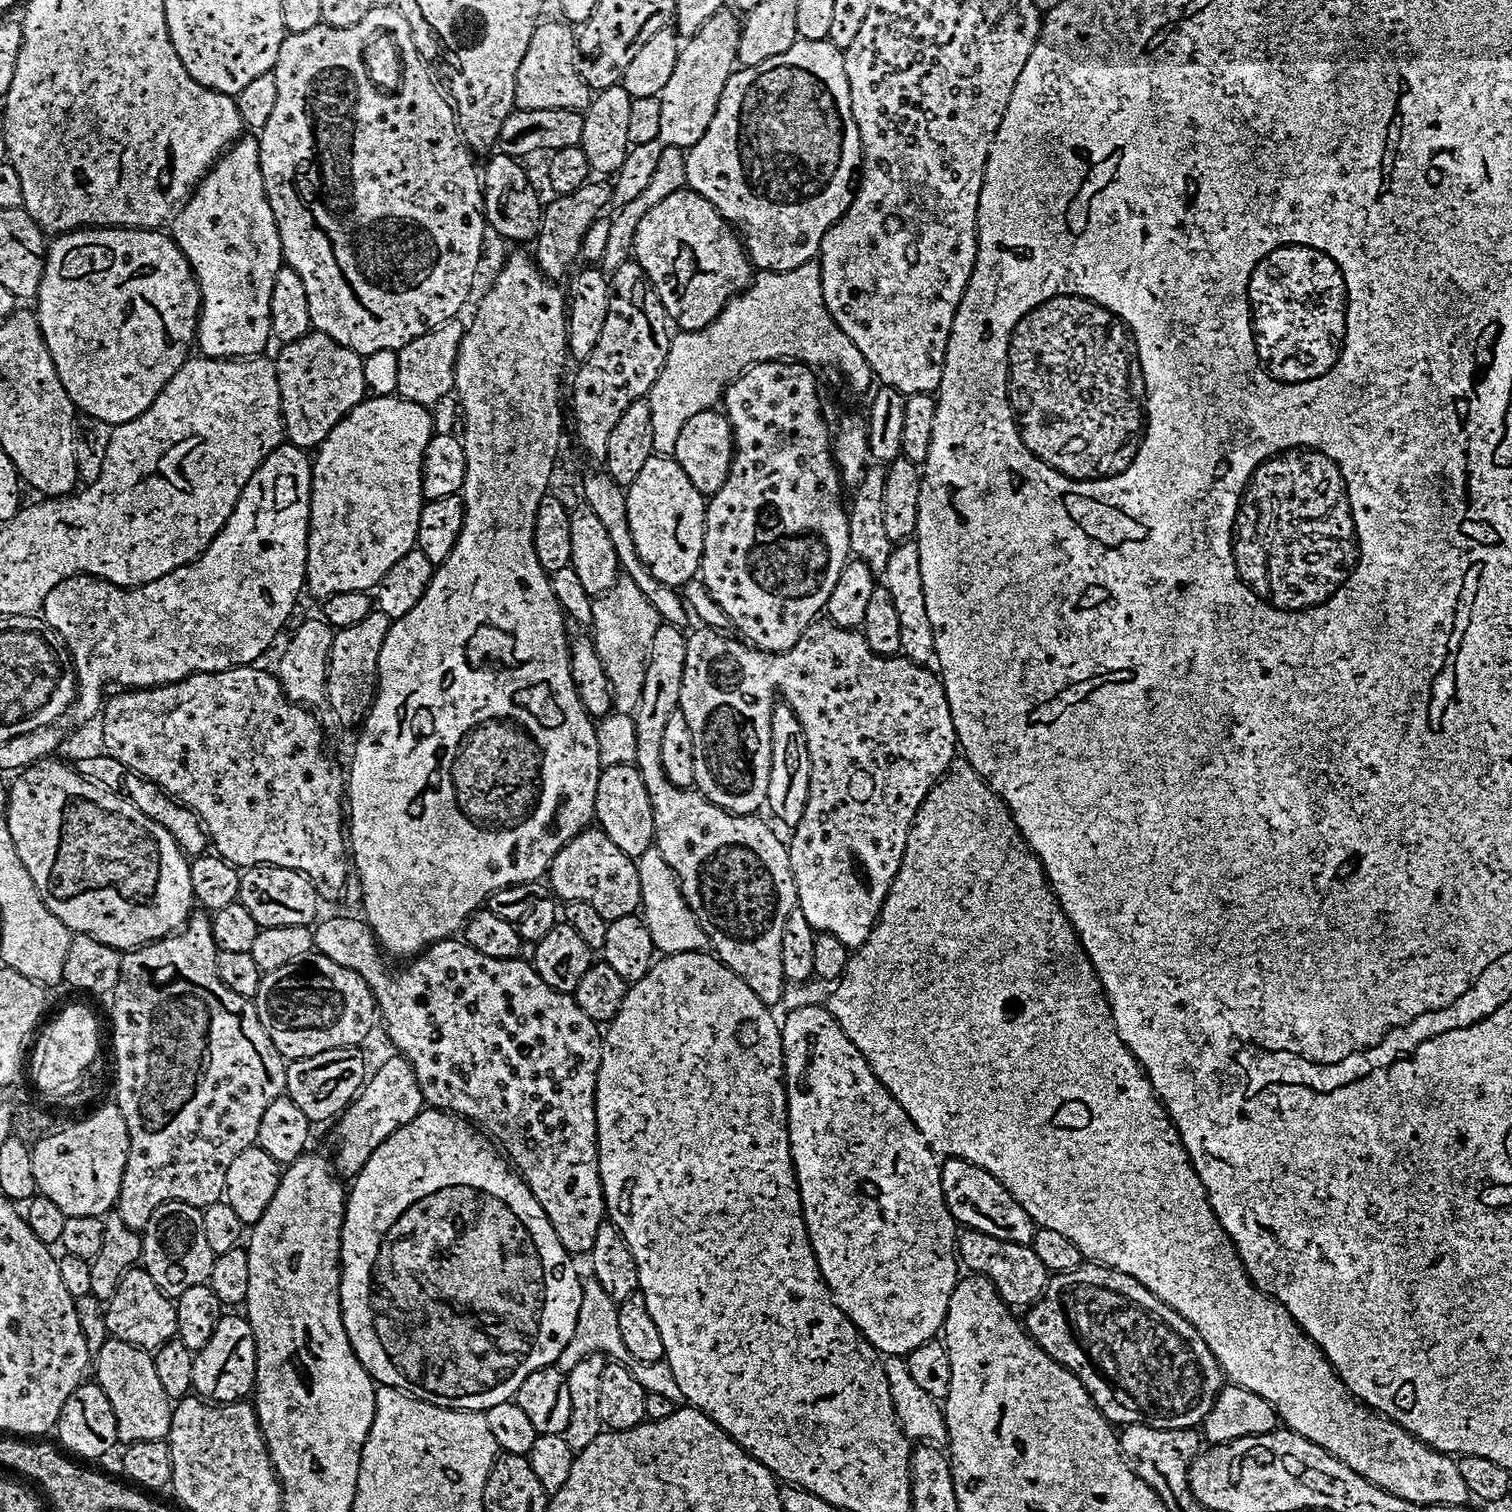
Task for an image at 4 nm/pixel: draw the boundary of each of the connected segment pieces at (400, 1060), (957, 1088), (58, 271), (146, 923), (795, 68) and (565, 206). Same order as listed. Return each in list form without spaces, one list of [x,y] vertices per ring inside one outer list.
[[[392,1054],[389,1060],[384,1060],[376,1068],[376,1073],[369,1075],[364,1081],[363,1088],[356,1093],[352,1103],[340,1113],[336,1124],[336,1160],[334,1156],[334,1171],[341,1178],[354,1178],[362,1170],[362,1166],[370,1158],[370,1154],[374,1154],[374,1150],[378,1150],[378,1146],[382,1146],[382,1142],[386,1142],[386,1138],[390,1138],[390,1134],[394,1134],[394,1130],[398,1130],[402,1126],[406,1126],[406,1122],[410,1122],[425,1107],[422,1098],[422,1090],[418,1086],[418,1078],[414,1074],[414,1070],[410,1066],[410,1062],[406,1057],[399,1054]]]
[[[963,758],[953,760],[944,777],[933,786],[930,794],[926,794],[926,798],[922,802],[920,809],[916,811],[916,817],[910,826],[910,834],[906,838],[906,850],[902,854],[902,866],[898,870],[898,874],[890,886],[890,890],[886,894],[884,905],[880,911],[880,918],[870,930],[870,938],[866,938],[866,942],[862,942],[862,946],[855,949],[849,955],[846,970],[835,981],[834,987],[836,989],[829,994],[828,1001],[826,1001],[828,1013],[840,1023],[842,1030],[846,1034],[846,1038],[850,1038],[850,1042],[854,1042],[854,1046],[858,1046],[858,1050],[866,1058],[866,1062],[874,1070],[874,1074],[882,1082],[882,1086],[886,1086],[886,1090],[900,1103],[902,1110],[906,1110],[910,1122],[914,1122],[914,1126],[922,1134],[922,1138],[928,1143],[929,1148],[936,1153],[937,1157],[965,1160],[974,1166],[982,1166],[982,1170],[994,1174],[994,1178],[998,1178],[998,1182],[1002,1186],[1006,1186],[1006,1190],[1010,1190],[1010,1194],[1020,1203],[1022,1210],[1026,1210],[1026,1214],[1030,1214],[1033,1224],[1046,1230],[1054,1230],[1058,1234],[1066,1234],[1066,1238],[1070,1238],[1070,1242],[1074,1242],[1074,1246],[1078,1246],[1080,1255],[1085,1261],[1103,1264],[1104,1267],[1113,1268],[1122,1274],[1130,1274],[1130,1278],[1134,1278],[1142,1286],[1146,1286],[1146,1290],[1150,1290],[1150,1294],[1154,1294],[1159,1300],[1166,1302],[1166,1306],[1170,1306],[1178,1314],[1182,1314],[1182,1318],[1186,1318],[1186,1322],[1190,1322],[1190,1326],[1194,1326],[1194,1330],[1198,1330],[1198,1334],[1202,1334],[1206,1346],[1210,1346],[1214,1358],[1220,1363],[1220,1370],[1224,1373],[1225,1377],[1231,1383],[1242,1386],[1254,1394],[1258,1394],[1258,1398],[1266,1398],[1266,1402],[1270,1402],[1270,1406],[1274,1406],[1279,1423],[1283,1427],[1288,1428],[1292,1432],[1297,1432],[1302,1438],[1306,1438],[1318,1446],[1322,1446],[1322,1450],[1326,1450],[1330,1454],[1334,1454],[1334,1458],[1346,1462],[1346,1466],[1350,1466],[1350,1470],[1362,1474],[1362,1478],[1374,1482],[1374,1486],[1382,1486],[1382,1490],[1386,1490],[1390,1494],[1398,1494],[1398,1498],[1406,1498],[1406,1502],[1418,1502],[1419,1504],[1465,1503],[1466,1493],[1464,1491],[1464,1483],[1462,1482],[1462,1474],[1458,1474],[1458,1470],[1456,1469],[1456,1460],[1451,1455],[1435,1452],[1427,1444],[1423,1444],[1418,1437],[1411,1436],[1402,1426],[1398,1426],[1395,1422],[1389,1420],[1388,1417],[1379,1415],[1373,1412],[1371,1408],[1360,1403],[1349,1392],[1346,1385],[1341,1382],[1339,1374],[1332,1369],[1332,1363],[1324,1357],[1319,1346],[1296,1325],[1294,1318],[1290,1318],[1288,1311],[1279,1302],[1272,1299],[1271,1296],[1264,1295],[1263,1292],[1259,1292],[1252,1285],[1252,1280],[1244,1273],[1242,1262],[1238,1258],[1236,1248],[1232,1245],[1232,1239],[1226,1234],[1226,1230],[1222,1230],[1222,1226],[1210,1206],[1208,1195],[1204,1193],[1204,1187],[1198,1178],[1198,1174],[1192,1169],[1192,1165],[1188,1163],[1188,1155],[1182,1146],[1180,1135],[1176,1132],[1175,1126],[1172,1125],[1172,1119],[1169,1118],[1164,1105],[1156,1097],[1152,1083],[1145,1076],[1140,1063],[1134,1059],[1132,1051],[1124,1045],[1122,1038],[1118,1034],[1118,1030],[1114,1026],[1112,1011],[1108,1005],[1104,988],[1100,985],[1098,974],[1094,970],[1090,958],[1084,953],[1084,947],[1081,946],[1079,938],[1076,937],[1076,932],[1073,930],[1070,921],[1066,918],[1062,906],[1056,901],[1056,895],[1054,895],[1051,886],[1048,884],[1048,878],[1044,875],[1044,868],[1040,865],[1039,858],[1028,849],[1028,843],[1022,838],[1022,834],[1018,830],[1018,826],[1014,822],[1014,818],[1010,814],[1006,802],[981,778],[978,770],[974,770],[974,766],[970,766],[968,760]]]
[[[77,228],[74,232],[61,232],[51,237],[44,258],[44,273],[34,297],[36,320],[40,324],[42,336],[50,350],[50,358],[58,370],[58,378],[62,386],[66,386],[66,394],[70,394],[73,404],[83,415],[102,418],[102,422],[113,426],[122,422],[130,422],[130,418],[138,418],[142,410],[154,402],[154,398],[166,386],[166,382],[189,359],[188,347],[193,347],[196,338],[196,321],[200,318],[200,287],[196,276],[192,273],[192,265],[182,254],[180,247],[173,242],[171,235],[164,230],[150,228]]]
[[[56,759],[37,760],[36,763],[28,765],[16,776],[17,780],[11,781],[8,789],[8,807],[6,809],[10,838],[14,838],[14,850],[18,850],[18,858],[22,858],[22,866],[26,866],[44,905],[73,933],[93,936],[98,942],[117,950],[139,948],[142,944],[149,944],[151,940],[161,940],[164,936],[171,936],[173,932],[183,928],[194,908],[190,870],[188,869],[190,860],[183,849],[176,844],[174,837],[158,822],[152,821],[146,814],[142,814],[142,811],[138,810],[138,806],[132,804],[119,791],[100,787],[95,781],[80,776],[71,763],[63,764],[62,761]]]
[[[797,38],[790,50],[782,50],[758,66],[737,67],[718,98],[706,132],[687,149],[684,161],[687,187],[702,194],[739,233],[757,269],[785,272],[813,259],[830,226],[851,206],[854,181],[862,164],[843,51],[828,40]]]
[[[589,182],[574,190],[570,194],[553,195],[552,201],[543,205],[540,228],[534,239],[536,256],[534,263],[540,269],[541,276],[547,276],[553,282],[560,282],[572,263],[580,256],[580,247],[584,244],[584,235],[592,228],[592,223],[600,216],[604,207],[612,203],[612,189],[607,183],[595,184]]]

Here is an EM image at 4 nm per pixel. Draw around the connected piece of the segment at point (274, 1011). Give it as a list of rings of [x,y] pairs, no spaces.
[[[315,950],[302,958],[294,958],[294,962],[286,962],[286,966],[278,966],[278,970],[263,973],[254,1003],[262,1026],[270,1034],[280,1055],[288,1062],[322,1054],[322,1050],[363,1045],[372,1027],[378,1024],[376,998],[368,983],[357,972],[351,972],[346,966],[338,966],[338,962],[330,962],[330,958]]]

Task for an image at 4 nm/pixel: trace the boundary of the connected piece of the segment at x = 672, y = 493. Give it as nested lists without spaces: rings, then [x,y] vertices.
[[[654,454],[638,470],[638,478],[626,490],[626,514],[634,546],[638,546],[638,558],[646,562],[658,582],[679,589],[699,573],[705,507],[706,497],[686,478],[686,470],[672,456]]]

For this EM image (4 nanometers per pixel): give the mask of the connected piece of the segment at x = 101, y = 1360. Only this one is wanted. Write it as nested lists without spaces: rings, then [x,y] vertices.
[[[109,1338],[105,1340],[102,1350],[94,1354],[94,1372],[95,1368],[95,1383],[100,1385],[106,1398],[110,1398],[110,1406],[114,1406],[116,1438],[121,1445],[167,1437],[174,1404],[169,1400],[166,1390],[162,1390],[162,1381],[154,1370],[149,1349]]]

